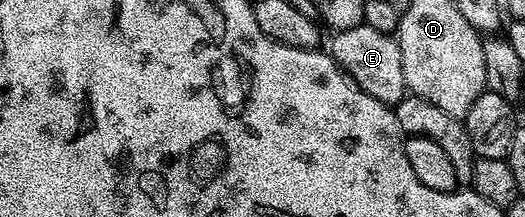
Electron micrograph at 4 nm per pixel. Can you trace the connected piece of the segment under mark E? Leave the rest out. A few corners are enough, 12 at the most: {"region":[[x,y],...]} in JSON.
{"region":[[363,23],[331,34],[332,58],[366,95],[406,95],[402,51]]}

